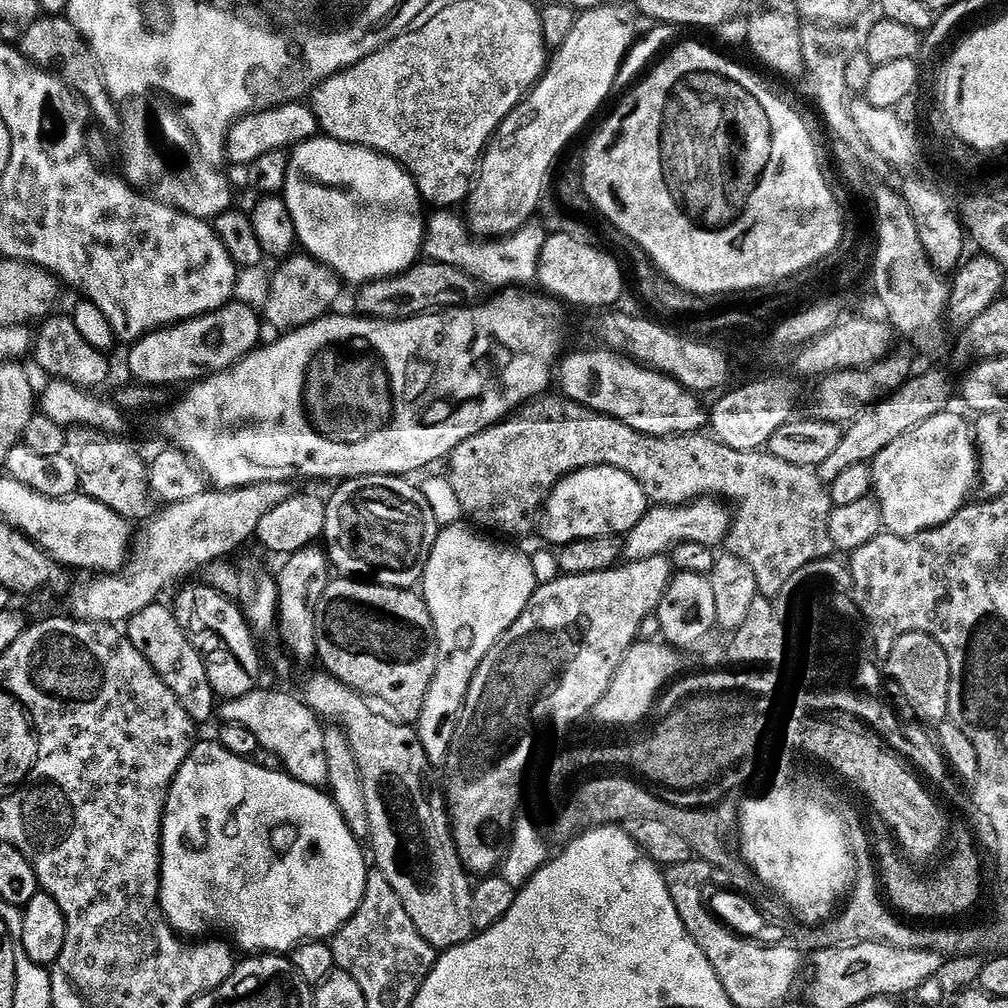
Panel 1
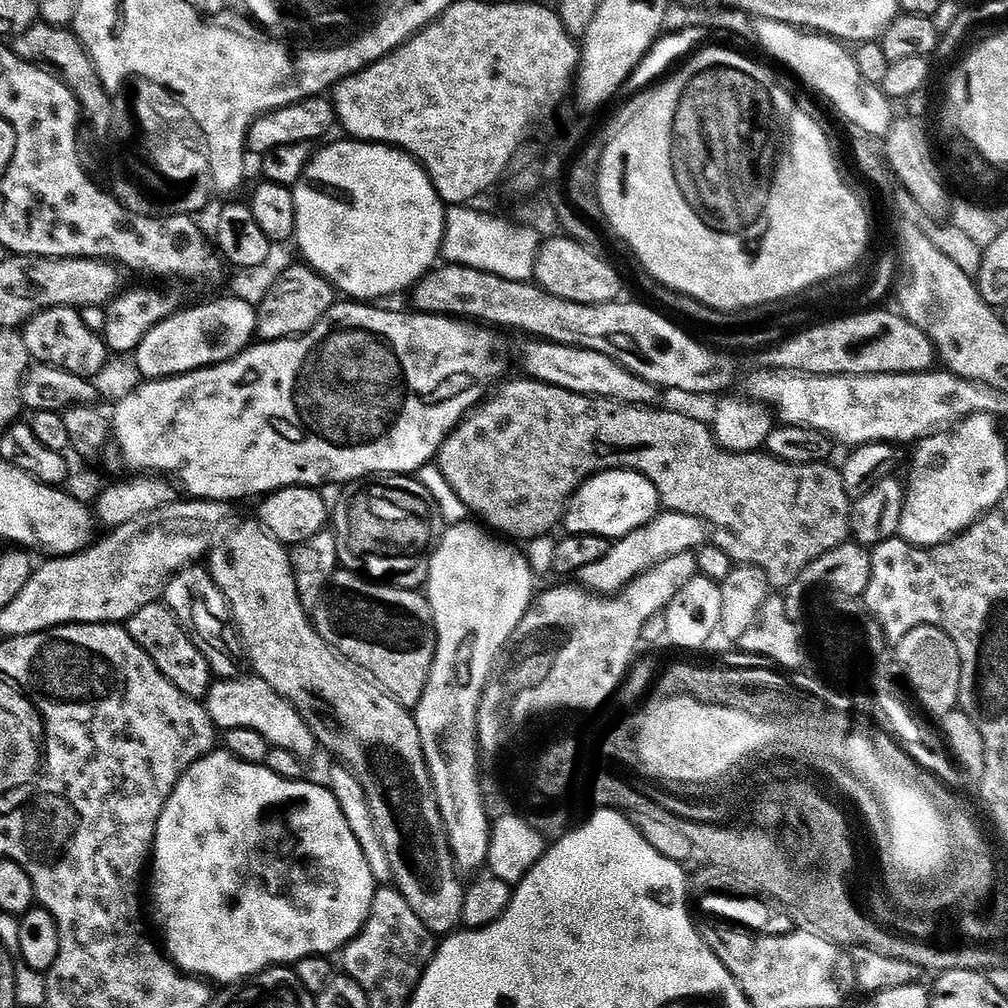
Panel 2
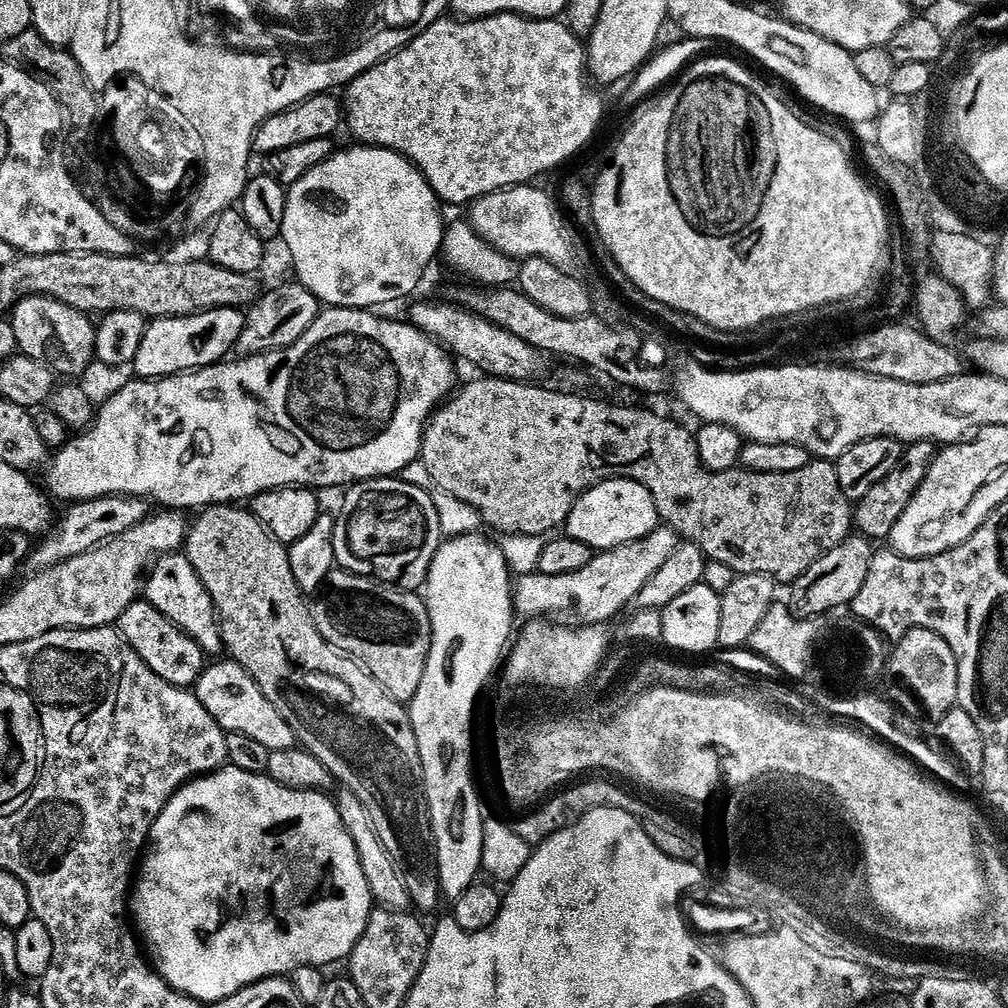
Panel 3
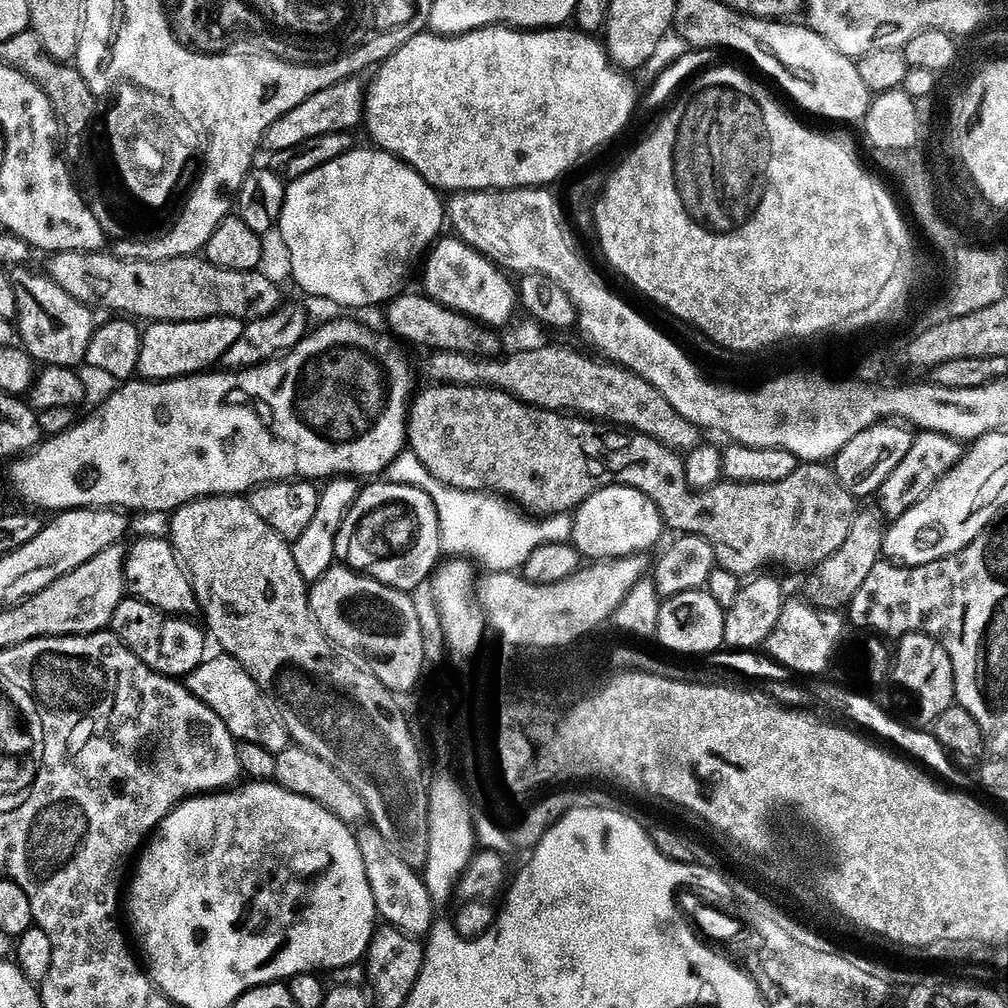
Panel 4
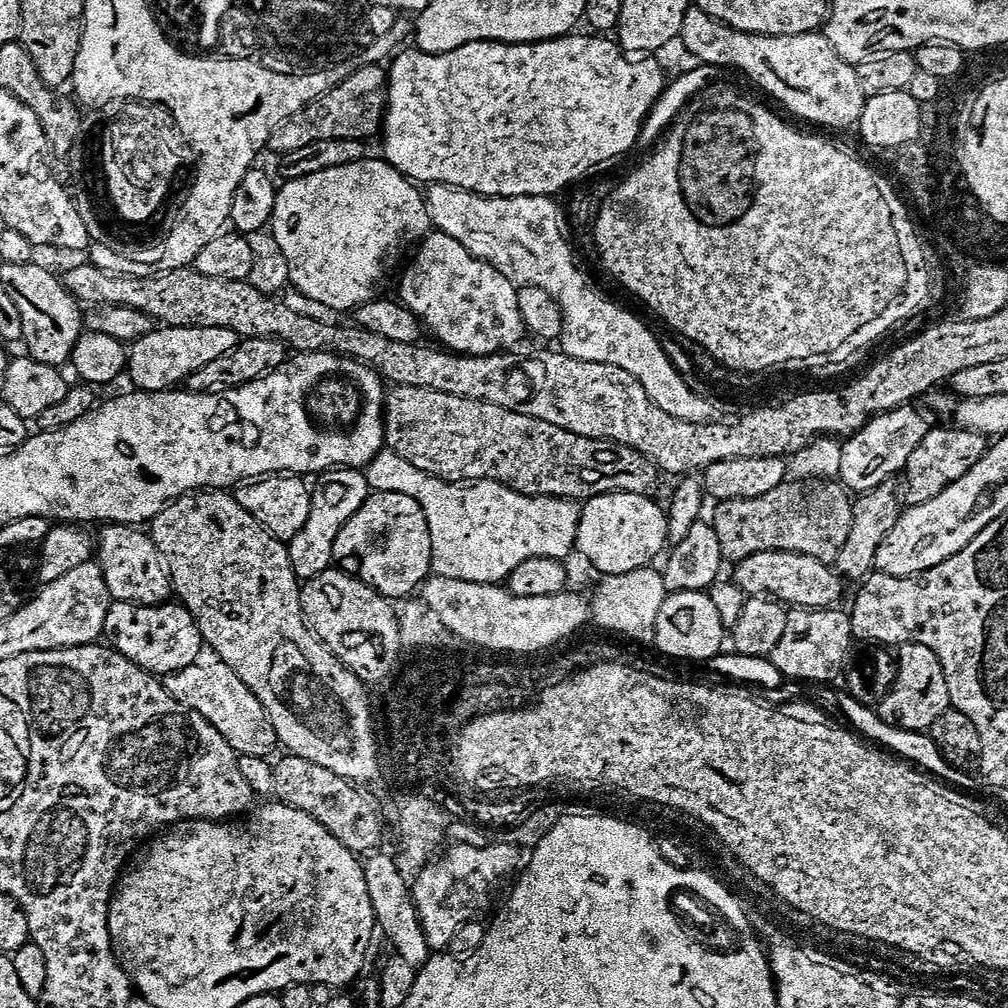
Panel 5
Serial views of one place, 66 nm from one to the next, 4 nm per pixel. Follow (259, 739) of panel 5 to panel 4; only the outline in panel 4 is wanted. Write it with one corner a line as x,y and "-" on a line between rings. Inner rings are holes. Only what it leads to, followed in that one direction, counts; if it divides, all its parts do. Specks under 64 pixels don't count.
227,654
205,659
186,677
186,687
206,707
214,710
237,741
257,743
258,746
279,750
289,747
290,737
286,722
276,708
275,702
256,684
256,680
236,660

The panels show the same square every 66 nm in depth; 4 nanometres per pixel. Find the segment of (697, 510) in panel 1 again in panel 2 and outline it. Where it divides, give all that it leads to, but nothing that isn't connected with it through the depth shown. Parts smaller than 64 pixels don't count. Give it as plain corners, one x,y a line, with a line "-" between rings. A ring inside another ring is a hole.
661,511
649,524
634,530
628,536
615,541
591,565
576,573
577,581
598,595
609,596
621,592
631,581
652,567
664,563
668,558
683,552
695,553
706,544
706,528
697,516
686,516
677,512

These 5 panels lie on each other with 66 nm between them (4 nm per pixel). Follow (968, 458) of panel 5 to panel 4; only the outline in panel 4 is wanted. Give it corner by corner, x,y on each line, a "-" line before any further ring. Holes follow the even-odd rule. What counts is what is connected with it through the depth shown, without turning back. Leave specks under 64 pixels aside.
919,431
914,437
913,446
907,451
906,458
895,467
889,477
881,482
878,491
878,499
880,498
878,508
885,521
891,522
902,518
906,510
918,506
918,502
922,502
922,498
926,498
926,494
934,490
935,484
950,474
954,466
958,466
965,451
965,445
961,441
950,438
946,434

